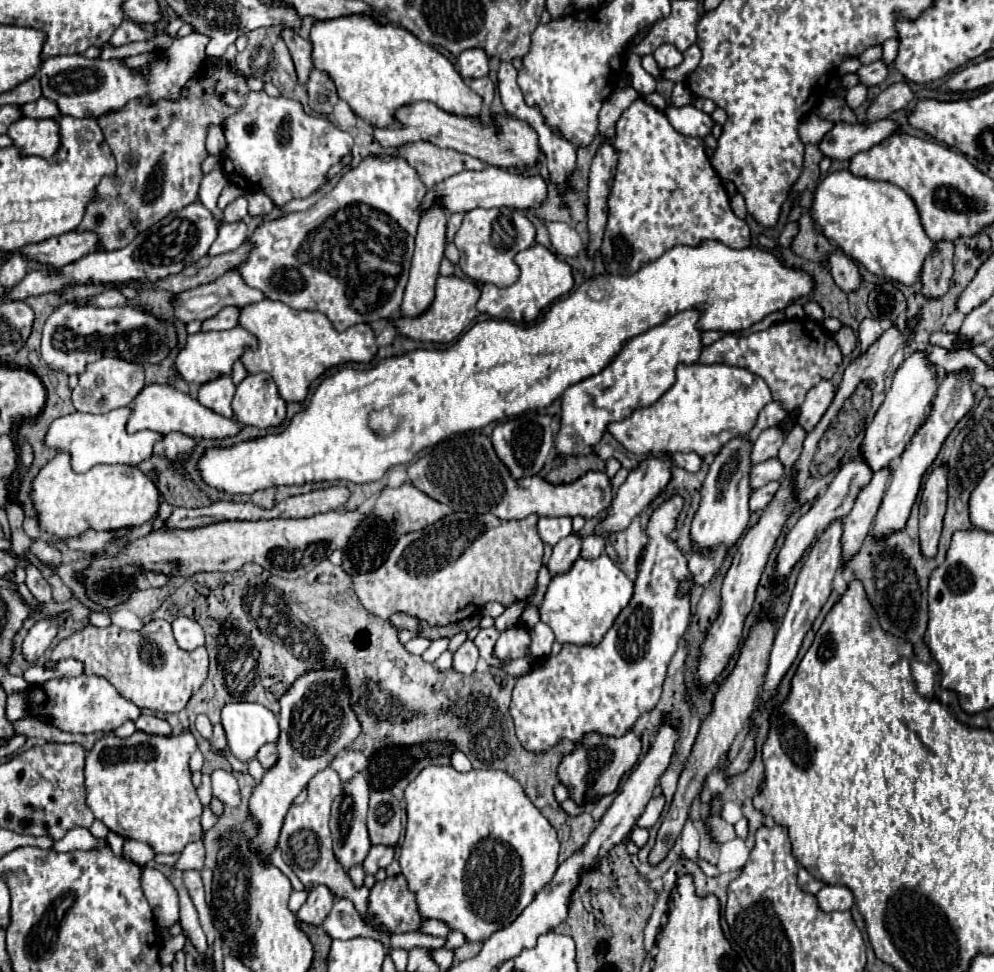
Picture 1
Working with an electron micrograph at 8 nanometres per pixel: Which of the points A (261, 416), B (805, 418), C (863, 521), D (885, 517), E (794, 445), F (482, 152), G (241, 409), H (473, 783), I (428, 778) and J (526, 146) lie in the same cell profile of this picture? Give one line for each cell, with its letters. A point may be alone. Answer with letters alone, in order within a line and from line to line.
A G
B
C
D
E
F J
H I

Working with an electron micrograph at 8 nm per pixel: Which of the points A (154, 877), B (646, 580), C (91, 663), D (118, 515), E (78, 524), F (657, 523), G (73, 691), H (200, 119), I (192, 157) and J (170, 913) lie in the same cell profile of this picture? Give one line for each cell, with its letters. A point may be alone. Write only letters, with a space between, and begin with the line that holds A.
A J
B F
C
D E
G
H I

